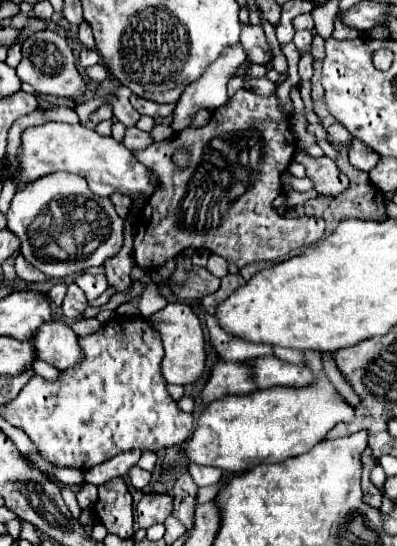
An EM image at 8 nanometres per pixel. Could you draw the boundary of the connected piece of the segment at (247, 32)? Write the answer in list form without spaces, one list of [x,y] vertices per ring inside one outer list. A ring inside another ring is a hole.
[[[242,26],[240,42],[254,64],[270,64],[272,52],[260,26]]]

